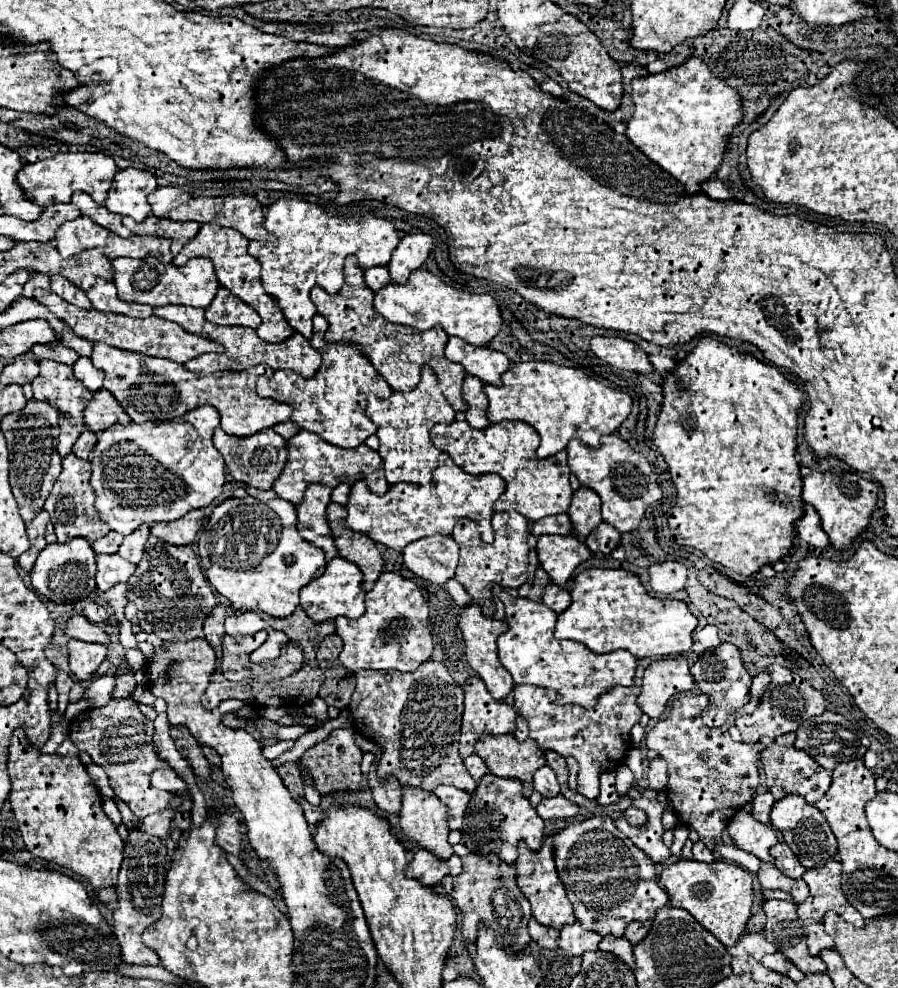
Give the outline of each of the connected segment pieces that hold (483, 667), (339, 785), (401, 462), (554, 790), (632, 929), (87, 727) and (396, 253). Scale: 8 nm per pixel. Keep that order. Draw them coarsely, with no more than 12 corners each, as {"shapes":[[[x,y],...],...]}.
{"shapes":[[[473,602],[459,628],[469,666],[495,700],[513,690],[497,658],[497,636],[507,624],[487,618]],[[353,728],[333,730],[301,762],[321,794],[361,788]],[[429,366],[409,392],[369,396],[389,484],[429,484],[435,424],[455,410]],[[549,766],[533,774],[533,786],[543,796],[557,796],[559,782]],[[631,922],[625,928],[629,942],[637,944],[647,936],[651,922]],[[111,698],[69,726],[137,818],[161,812],[153,720]],[[407,234],[387,264],[391,280],[407,282],[427,260],[431,236]]]}

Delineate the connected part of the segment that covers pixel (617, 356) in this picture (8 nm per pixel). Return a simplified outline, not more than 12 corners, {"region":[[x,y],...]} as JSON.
{"region":[[593,336],[589,346],[615,368],[653,372],[645,350],[619,336]]}

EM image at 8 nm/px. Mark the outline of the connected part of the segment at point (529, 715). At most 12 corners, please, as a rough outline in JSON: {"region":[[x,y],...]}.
{"region":[[515,686],[529,738],[579,760],[579,792],[631,748],[639,686],[617,686],[593,708],[555,690]]}

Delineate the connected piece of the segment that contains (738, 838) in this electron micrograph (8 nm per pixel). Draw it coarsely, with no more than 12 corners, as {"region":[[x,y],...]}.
{"region":[[739,810],[727,826],[735,844],[763,862],[779,842],[771,824]]}

